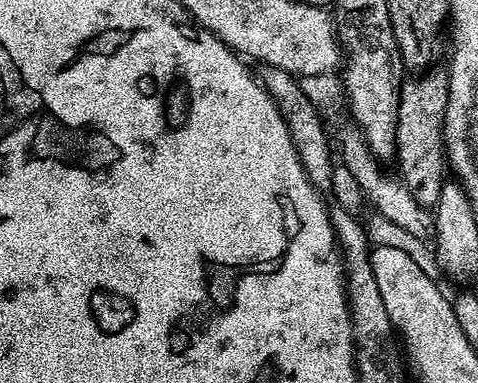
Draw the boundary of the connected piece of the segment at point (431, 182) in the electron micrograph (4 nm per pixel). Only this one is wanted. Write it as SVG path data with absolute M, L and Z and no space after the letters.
M436 65L413 77L416 78L401 84L396 120L396 163L400 167L401 181L415 201L425 209L432 209L441 197L448 173L443 138L446 103L449 102L448 69Z

